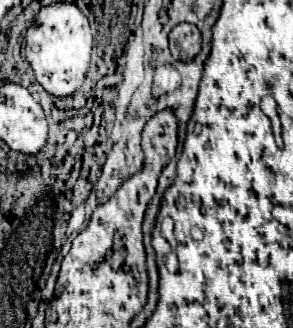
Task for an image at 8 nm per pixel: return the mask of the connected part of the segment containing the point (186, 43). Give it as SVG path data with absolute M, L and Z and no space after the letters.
M177 24L169 34L169 46L171 54L175 54L175 60L189 62L197 56L201 50L201 34L195 24Z

